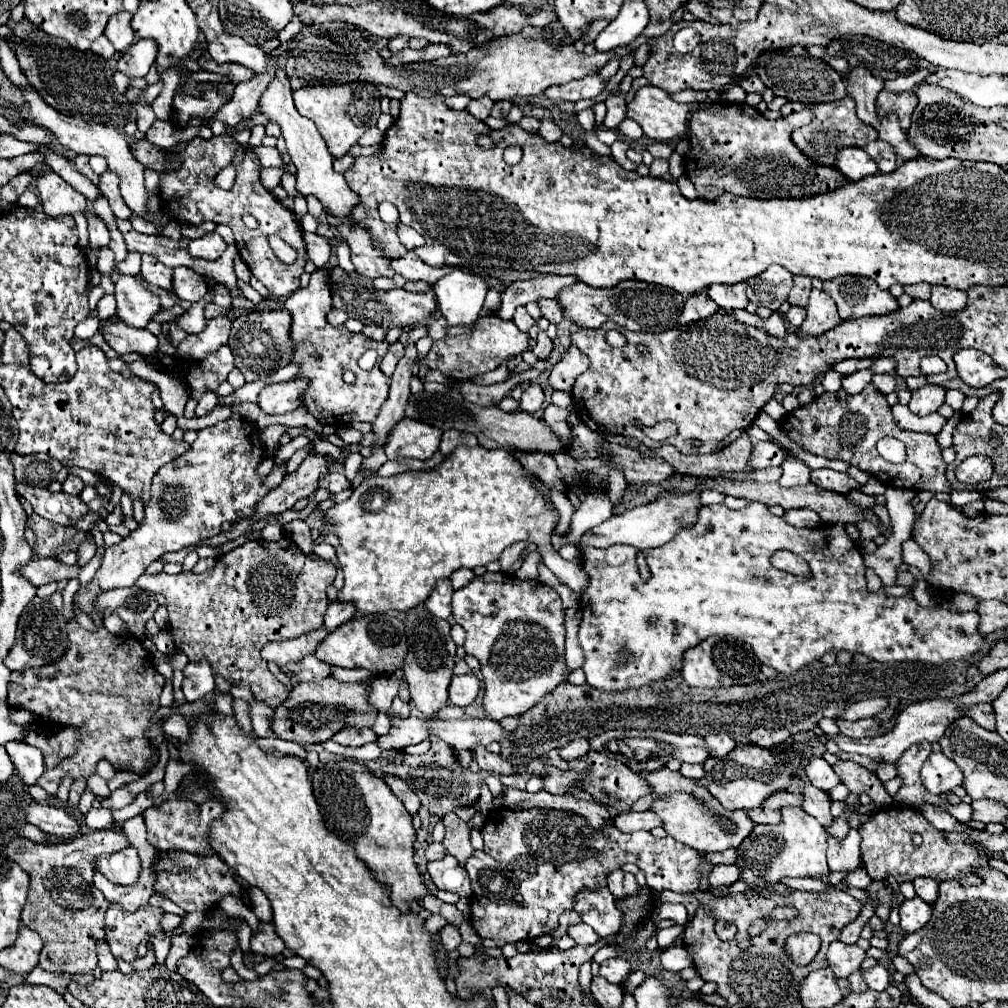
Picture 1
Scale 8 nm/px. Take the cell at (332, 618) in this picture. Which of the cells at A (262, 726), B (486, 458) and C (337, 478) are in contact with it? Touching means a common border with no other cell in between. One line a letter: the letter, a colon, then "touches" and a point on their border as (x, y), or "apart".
A: apart
B: touches (350, 603)
C: apart

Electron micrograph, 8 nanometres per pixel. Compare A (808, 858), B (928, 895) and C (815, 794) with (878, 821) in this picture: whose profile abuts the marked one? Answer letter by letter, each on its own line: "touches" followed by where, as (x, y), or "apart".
A: apart
B: touches (925, 876)
C: apart

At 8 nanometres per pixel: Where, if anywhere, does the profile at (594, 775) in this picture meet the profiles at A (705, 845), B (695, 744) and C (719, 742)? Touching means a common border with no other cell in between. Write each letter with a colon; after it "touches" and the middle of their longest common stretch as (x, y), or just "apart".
A: touches (647, 783)
B: touches (617, 760)
C: apart

